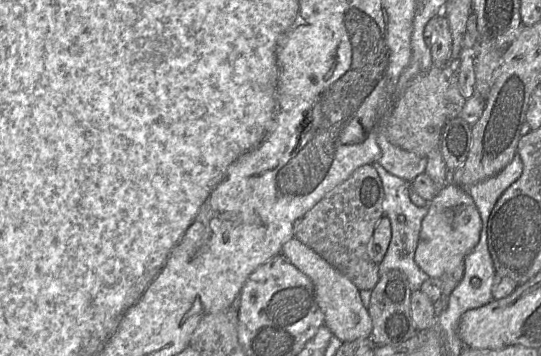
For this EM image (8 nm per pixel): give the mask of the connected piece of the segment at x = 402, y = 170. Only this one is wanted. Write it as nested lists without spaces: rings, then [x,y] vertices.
[[[382,126],[377,136],[377,143],[381,150],[378,162],[391,174],[411,182],[422,174],[427,166],[427,157],[419,156],[391,144],[387,139],[387,130]]]

